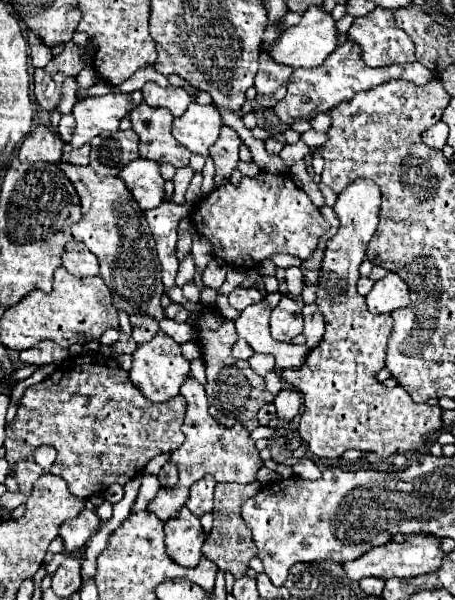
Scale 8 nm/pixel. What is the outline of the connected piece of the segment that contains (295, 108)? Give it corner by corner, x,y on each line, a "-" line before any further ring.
345,41
343,45
339,45
327,59
323,65
313,67
313,69
297,69
293,71
289,85
287,85
287,95
283,101
279,101
273,111
279,117
281,123
291,125
297,119
313,119
319,113
327,113
333,107
337,107
343,101
349,101
355,93
359,91
367,91
373,89
381,83
387,83
391,79
407,79
413,81
417,85
425,85
427,81
431,81
433,73
427,71
427,67
423,67
421,63
411,63
411,65
391,65
387,69
371,69
365,65
363,57
361,57
361,49
355,41

